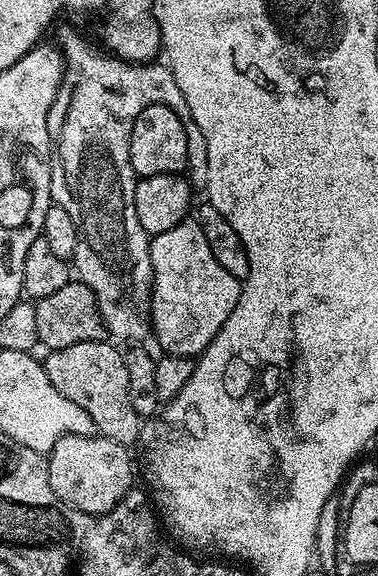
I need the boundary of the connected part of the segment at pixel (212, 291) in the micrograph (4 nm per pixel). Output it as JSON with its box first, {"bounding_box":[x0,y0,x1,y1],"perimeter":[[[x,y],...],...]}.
{"bounding_box":[146,221,241,357],"perimeter":[[[185,221],[166,229],[166,233],[151,236],[146,254],[150,257],[152,274],[150,290],[150,331],[156,334],[161,352],[169,355],[199,357],[214,341],[218,329],[226,325],[226,317],[238,305],[241,280],[230,277],[214,258],[210,244],[199,222]]]}

